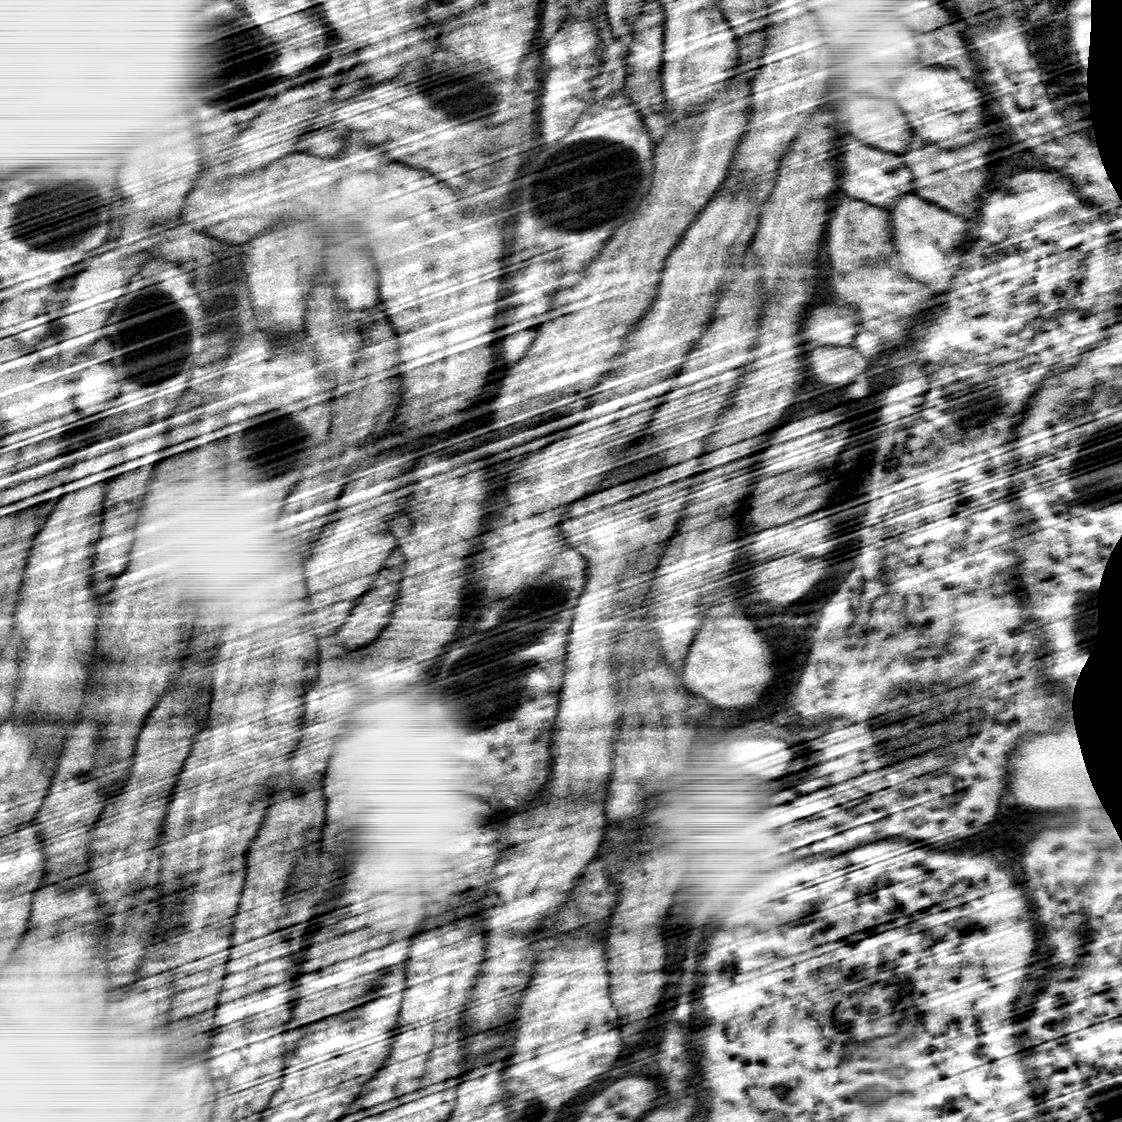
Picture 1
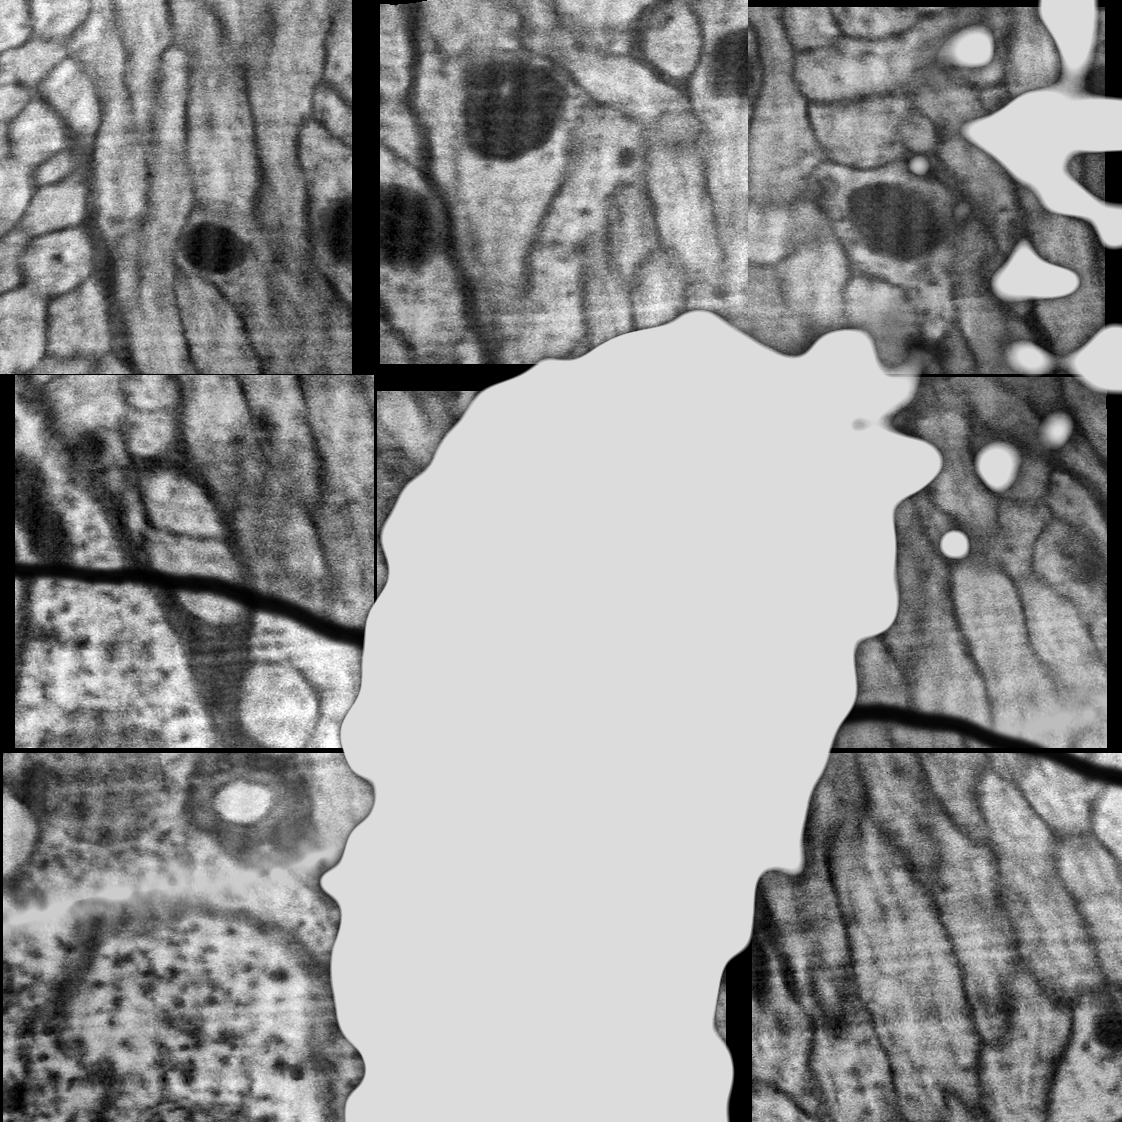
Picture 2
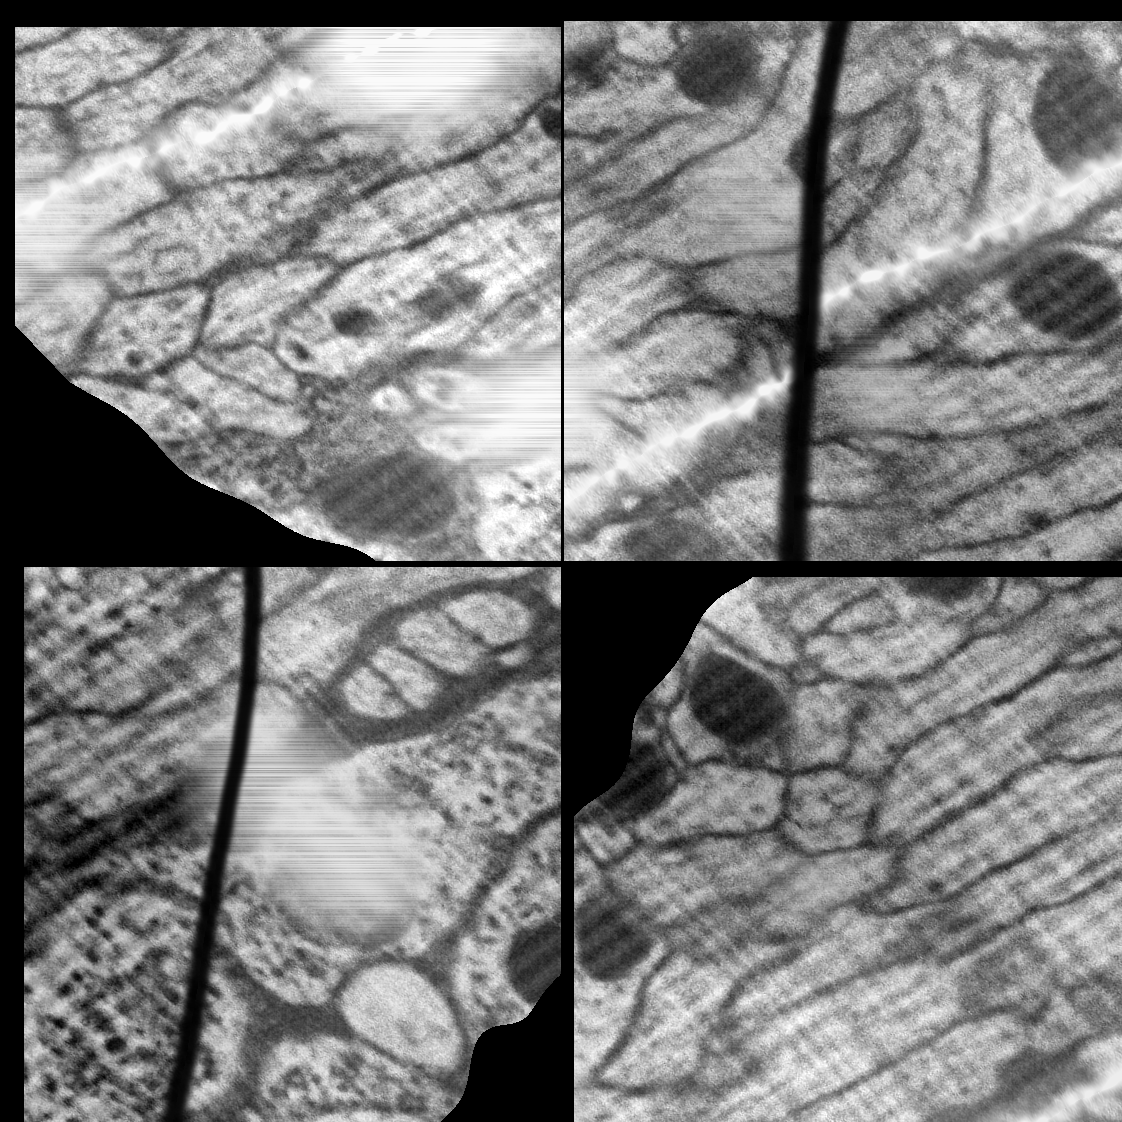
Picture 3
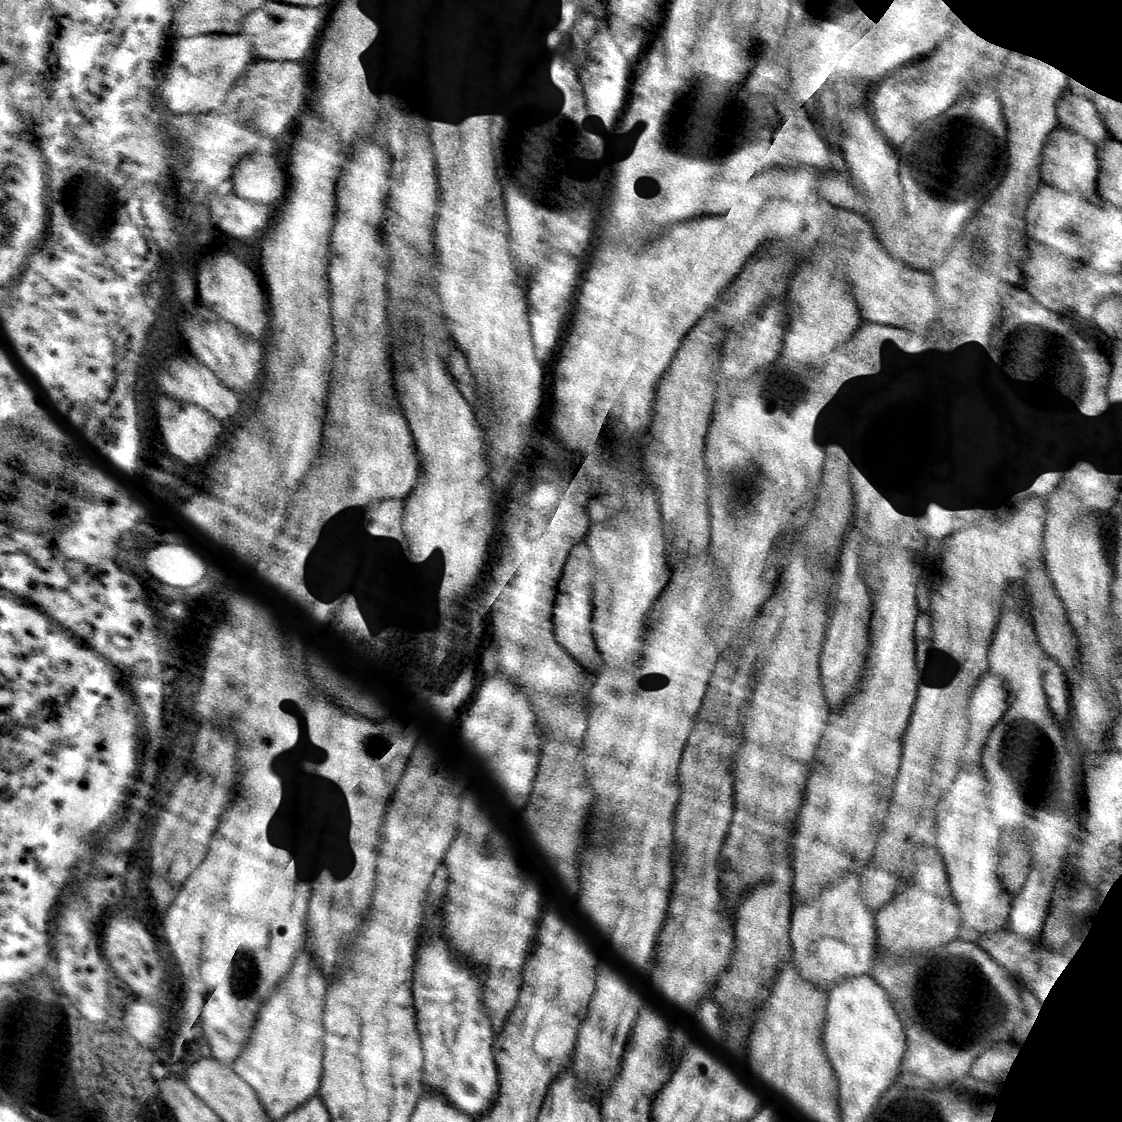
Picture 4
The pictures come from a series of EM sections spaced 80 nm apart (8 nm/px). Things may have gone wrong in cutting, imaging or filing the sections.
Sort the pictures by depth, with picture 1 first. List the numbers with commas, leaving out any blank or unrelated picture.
1, 4, 3, 2

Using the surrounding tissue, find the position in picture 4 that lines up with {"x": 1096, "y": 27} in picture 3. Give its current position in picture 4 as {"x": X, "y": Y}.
{"x": 795, "y": 77}

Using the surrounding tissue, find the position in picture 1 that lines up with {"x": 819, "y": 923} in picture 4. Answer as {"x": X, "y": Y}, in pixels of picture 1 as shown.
{"x": 17, "y": 792}

